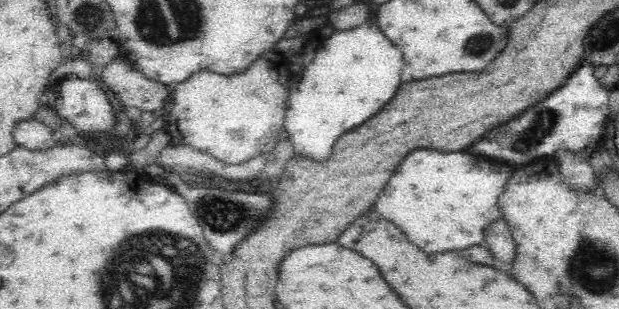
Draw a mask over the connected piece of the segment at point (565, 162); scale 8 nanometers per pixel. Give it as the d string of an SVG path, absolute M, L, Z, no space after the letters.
M557 148L553 154L563 175L563 181L567 186L573 186L575 190L593 190L596 176L586 154L578 150Z

